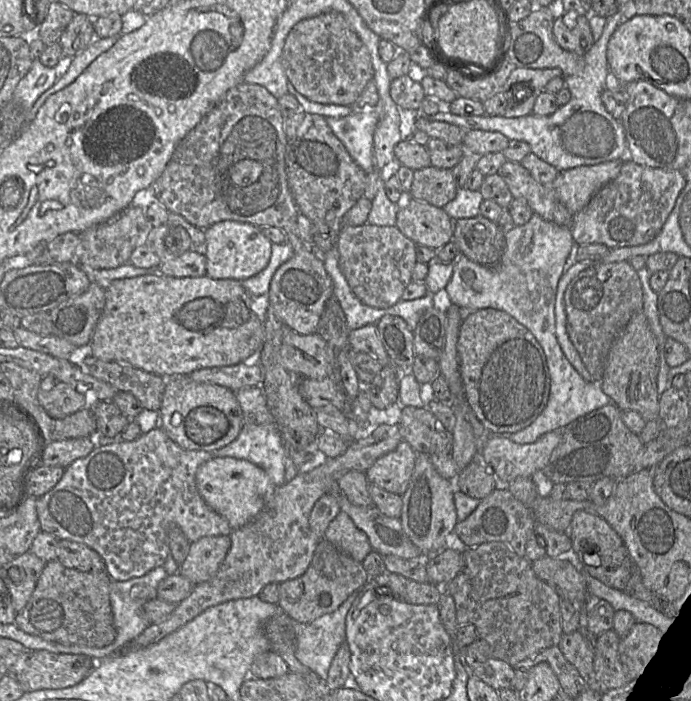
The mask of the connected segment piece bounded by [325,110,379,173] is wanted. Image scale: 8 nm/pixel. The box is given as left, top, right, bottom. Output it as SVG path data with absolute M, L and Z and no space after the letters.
M354 112L325 119L353 160L367 173L374 169L374 131L379 121L378 112Z

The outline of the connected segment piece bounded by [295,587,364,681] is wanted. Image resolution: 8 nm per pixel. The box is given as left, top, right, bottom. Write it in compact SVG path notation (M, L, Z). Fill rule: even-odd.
M360 588L355 591L333 612L325 614L311 622L296 623L297 636L296 658L305 666L314 671L323 681L327 679L331 662L342 644L346 642L346 615L354 600L364 591Z

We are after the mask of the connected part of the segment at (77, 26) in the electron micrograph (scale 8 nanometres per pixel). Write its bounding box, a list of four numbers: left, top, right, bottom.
[58,14,95,57]

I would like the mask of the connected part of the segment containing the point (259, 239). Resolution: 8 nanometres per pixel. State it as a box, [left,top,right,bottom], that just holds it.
[201,220,272,281]

